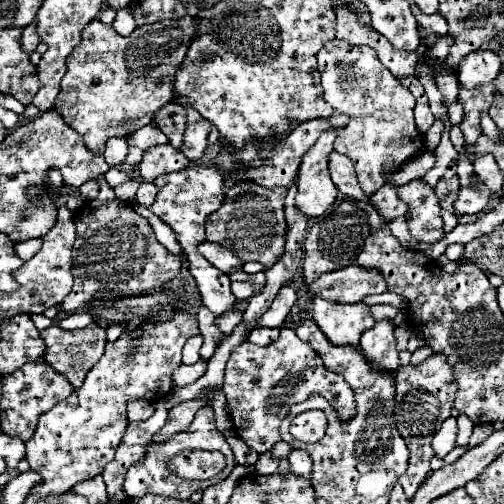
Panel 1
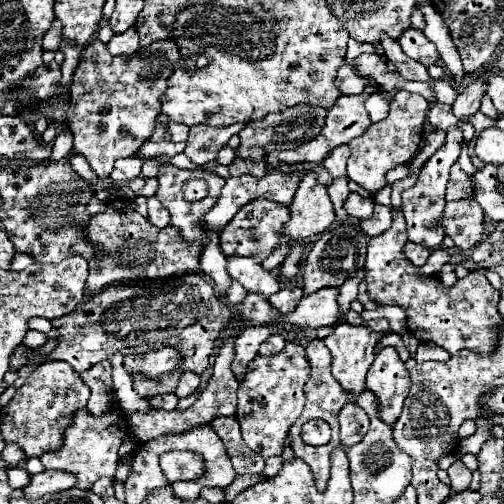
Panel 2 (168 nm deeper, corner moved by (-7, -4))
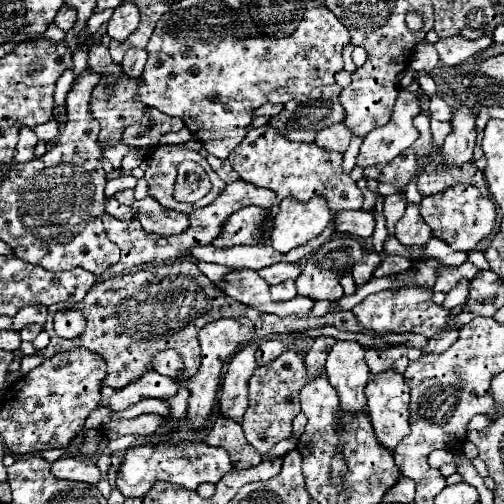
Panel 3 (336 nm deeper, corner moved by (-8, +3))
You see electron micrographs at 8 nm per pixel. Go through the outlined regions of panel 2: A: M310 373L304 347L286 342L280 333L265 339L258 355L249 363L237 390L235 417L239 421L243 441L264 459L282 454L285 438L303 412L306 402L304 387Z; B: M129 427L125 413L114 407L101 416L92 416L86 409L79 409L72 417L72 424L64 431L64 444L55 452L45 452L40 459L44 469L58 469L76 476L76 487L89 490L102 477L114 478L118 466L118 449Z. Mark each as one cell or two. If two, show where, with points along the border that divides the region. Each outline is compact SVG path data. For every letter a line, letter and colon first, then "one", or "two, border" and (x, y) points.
A: two, border (286, 342), (277, 353), (267, 356), (258, 355)
B: one

